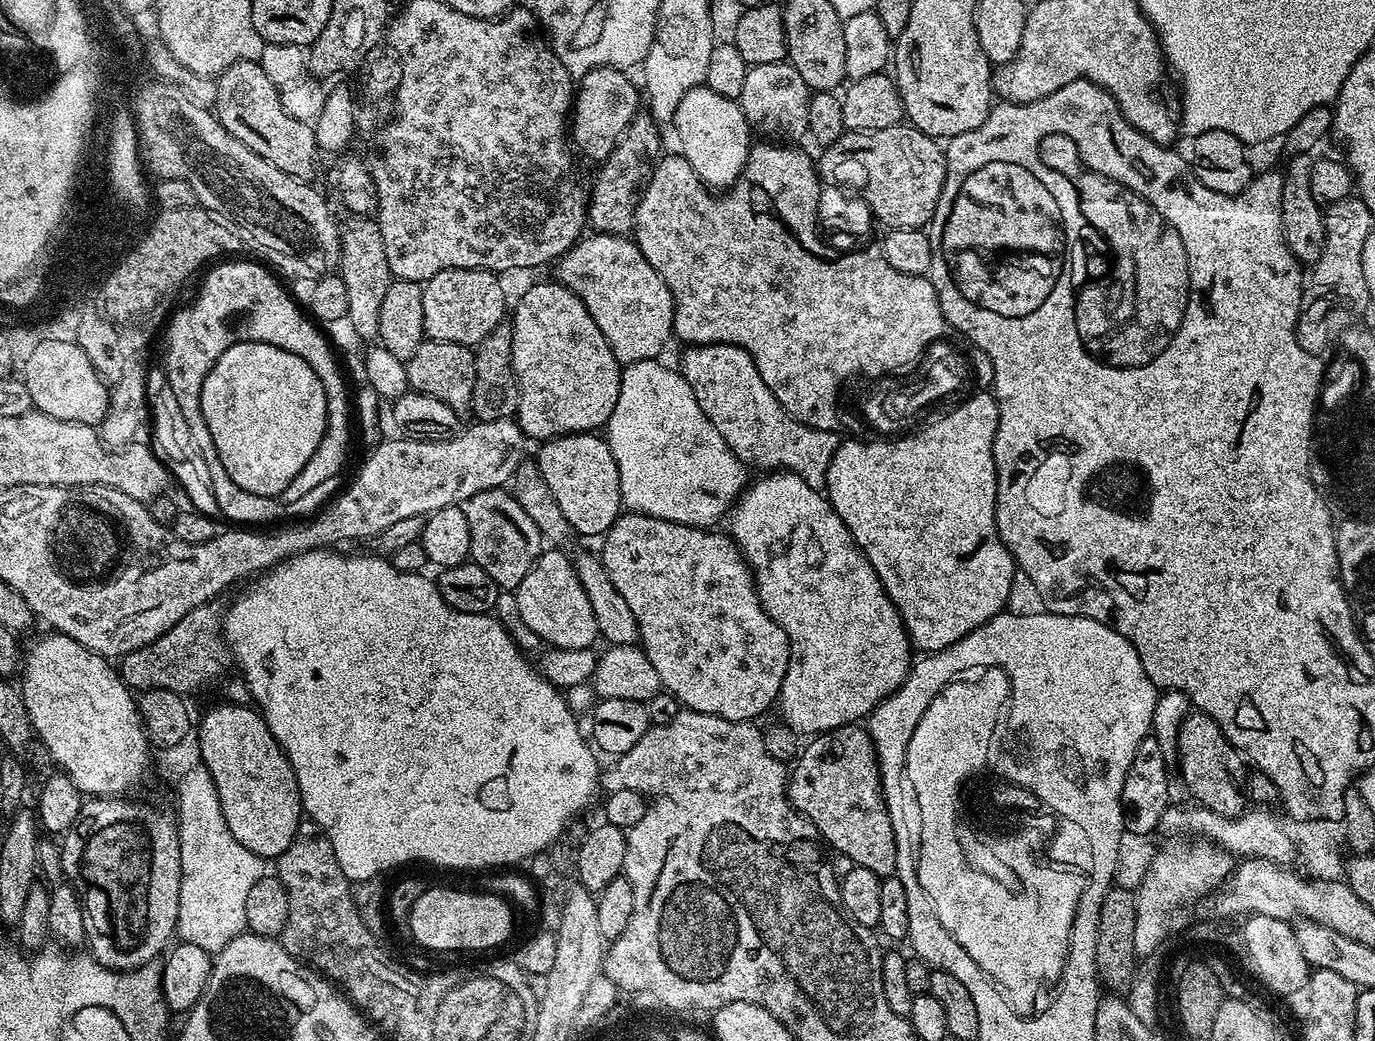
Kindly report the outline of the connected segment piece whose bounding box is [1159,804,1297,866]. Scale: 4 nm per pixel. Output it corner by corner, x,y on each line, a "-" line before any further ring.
1176,804
1171,805
1163,812
1159,831
1166,834
1186,834
1185,836
1209,839
1223,850
1240,858
1256,856
1286,866
1293,863
1297,857
1291,833
1282,828
1281,824
1269,813
1271,812
1269,809
1250,808
1239,817
1231,817
1214,814
1208,808
1191,807
1178,808

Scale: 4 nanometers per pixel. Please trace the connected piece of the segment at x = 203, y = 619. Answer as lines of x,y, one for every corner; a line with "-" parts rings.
211,603
199,604
186,618
174,622
166,634
138,650
127,652
118,664
120,679
132,690
161,688
181,694
189,694
211,680
219,681
228,664
230,668
230,653
222,635
221,617
212,607

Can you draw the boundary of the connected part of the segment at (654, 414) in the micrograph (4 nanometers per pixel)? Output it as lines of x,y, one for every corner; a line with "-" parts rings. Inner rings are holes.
659,359
636,361
627,365
620,373
620,389
618,390
618,402
614,405
614,414
610,414
606,425
606,439
610,450
614,454
614,462
618,466
618,478
620,479
620,503
629,512
645,512
648,516
669,520
675,524
689,524
695,528
711,529
712,524
719,516
727,517
731,513
735,503
740,499
740,493
744,491
749,483
749,469
743,460
739,460
733,452
728,449
722,434
714,430
714,422
702,414
702,406
698,406
698,398
694,398
694,390
690,390
690,382
686,382
684,375
675,367
667,368
660,364

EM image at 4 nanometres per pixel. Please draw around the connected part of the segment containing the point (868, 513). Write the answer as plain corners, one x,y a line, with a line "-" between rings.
980,390
969,395
964,403
945,416
925,423
919,430
911,434
901,435
899,438
884,438
888,440
847,440
845,439
832,455
826,477
826,495
834,506
838,518
846,522
854,542
864,552
864,557
874,566
886,594
894,602
904,620
904,628
908,631
908,638
921,653
940,652
946,646
958,642
963,636
968,636
978,626
985,624
990,618
999,616
1009,607
1008,599
1012,596
1012,579
1018,576
1015,560
1000,541
996,529
996,467
992,457
994,434
998,430
998,406
996,397
991,391

